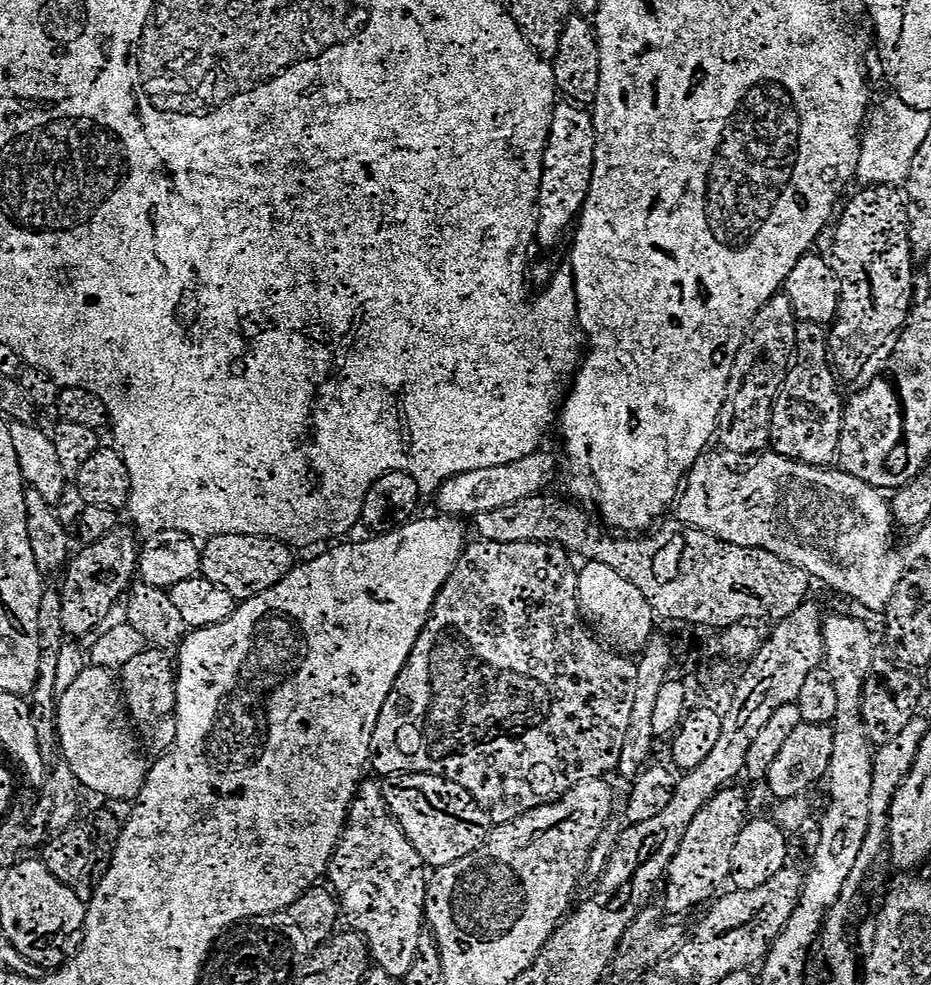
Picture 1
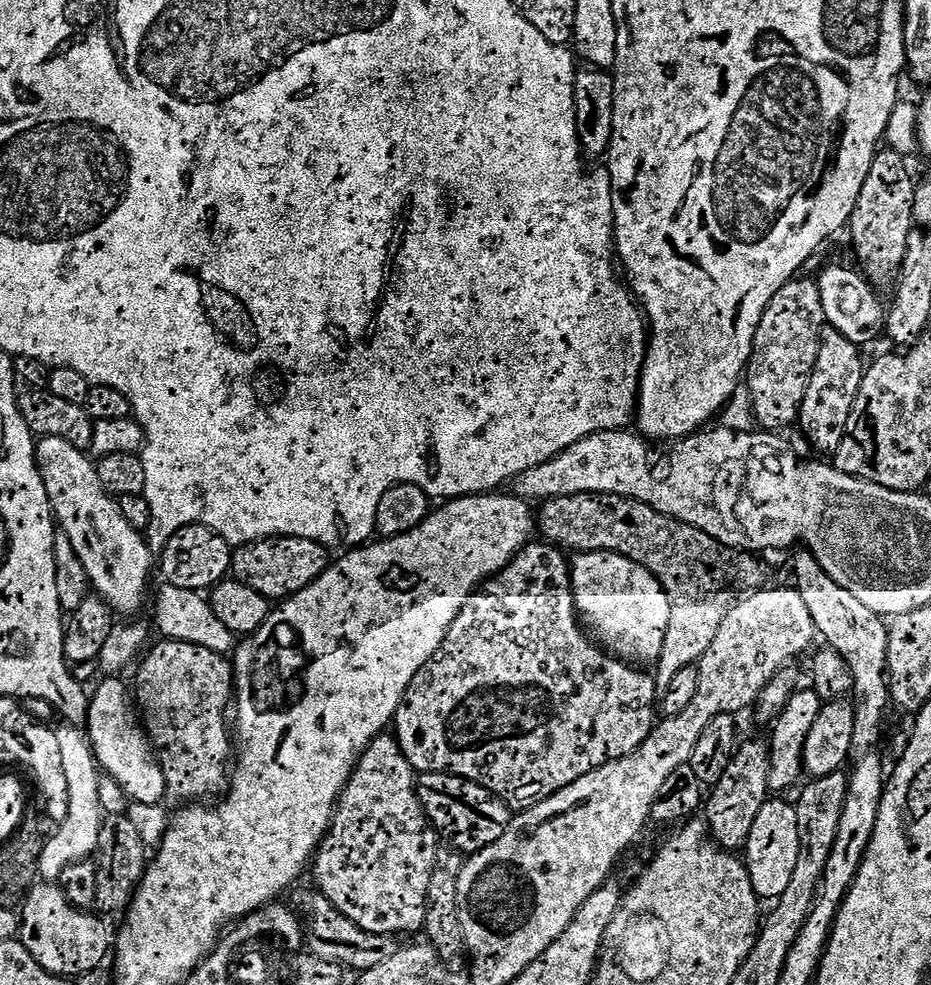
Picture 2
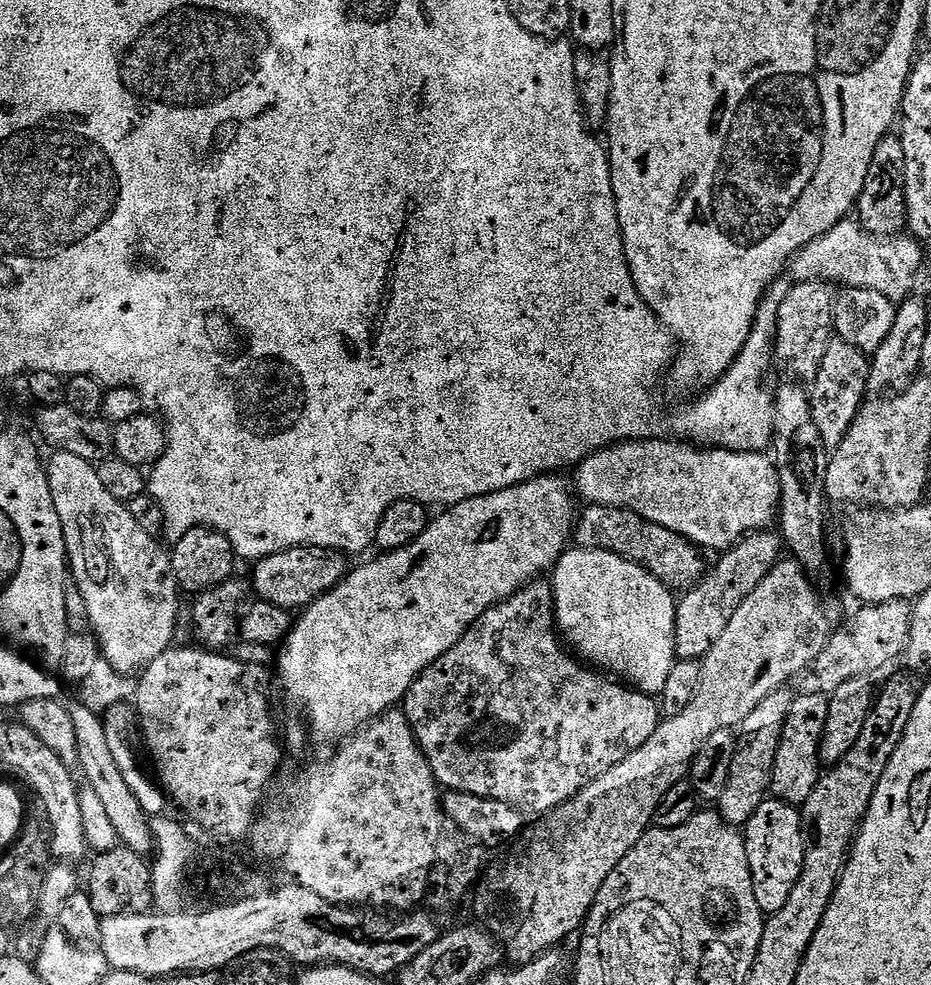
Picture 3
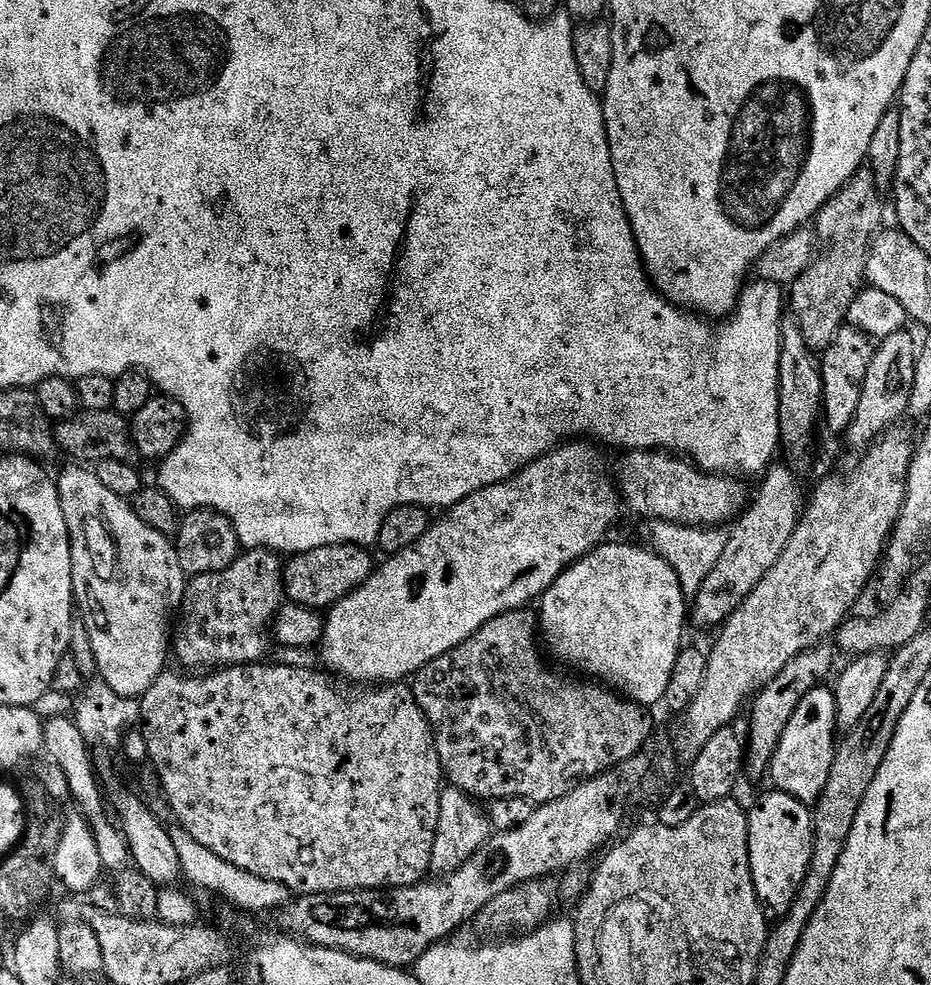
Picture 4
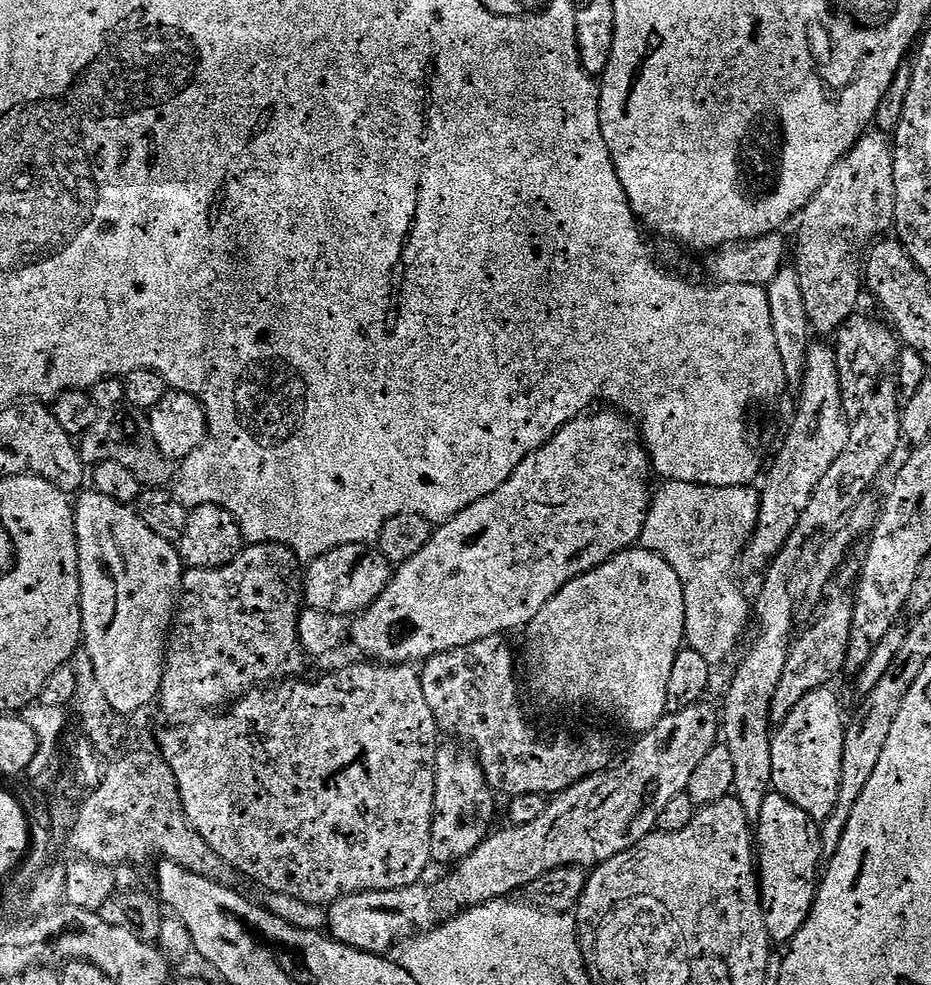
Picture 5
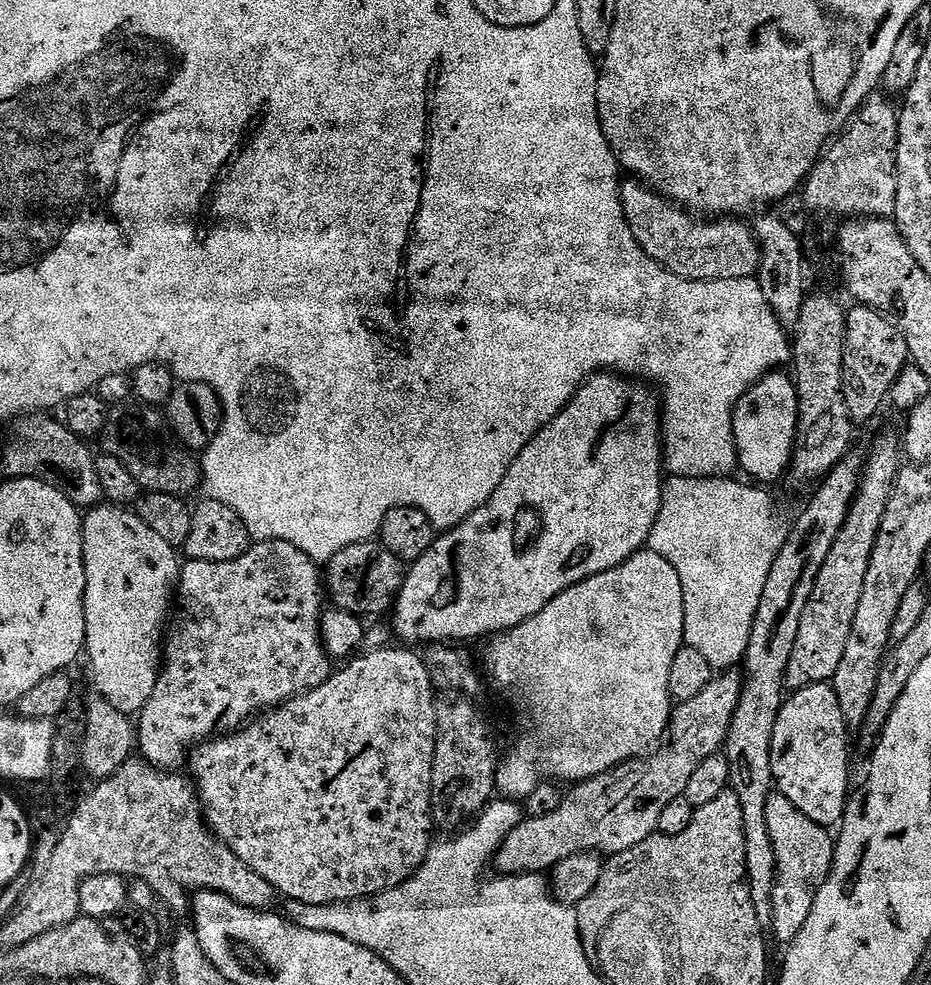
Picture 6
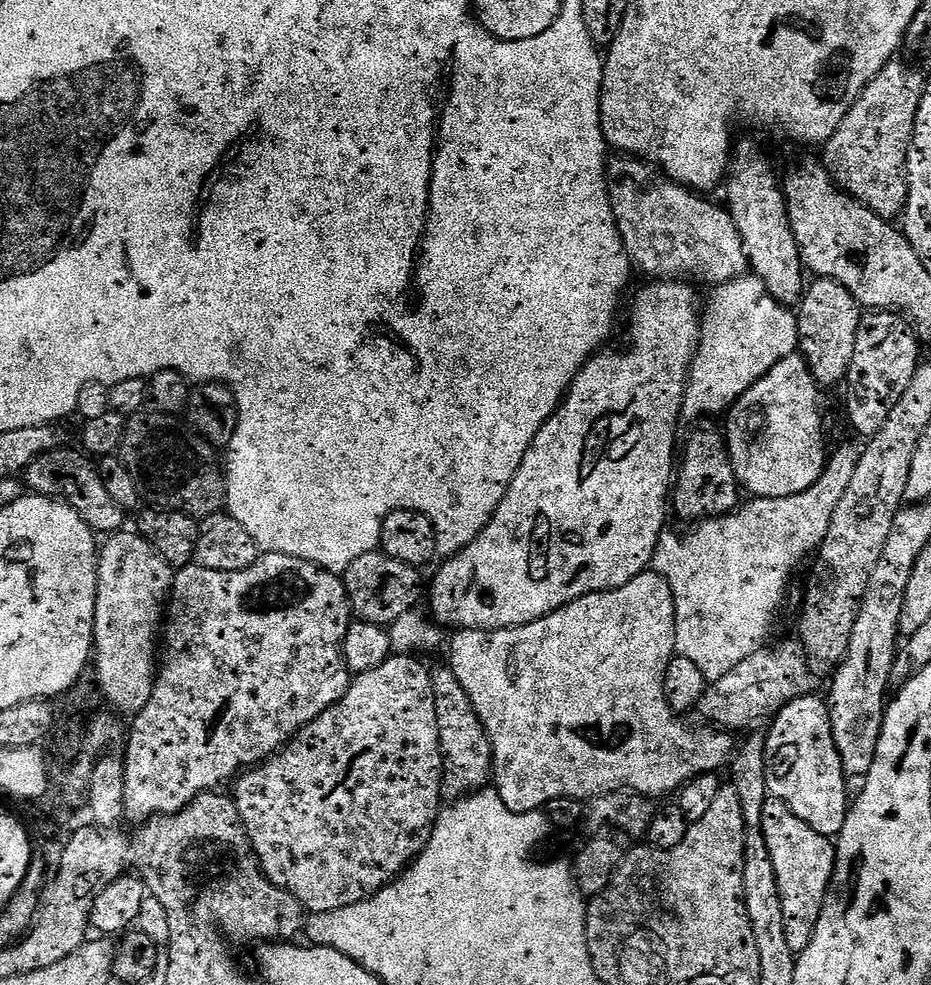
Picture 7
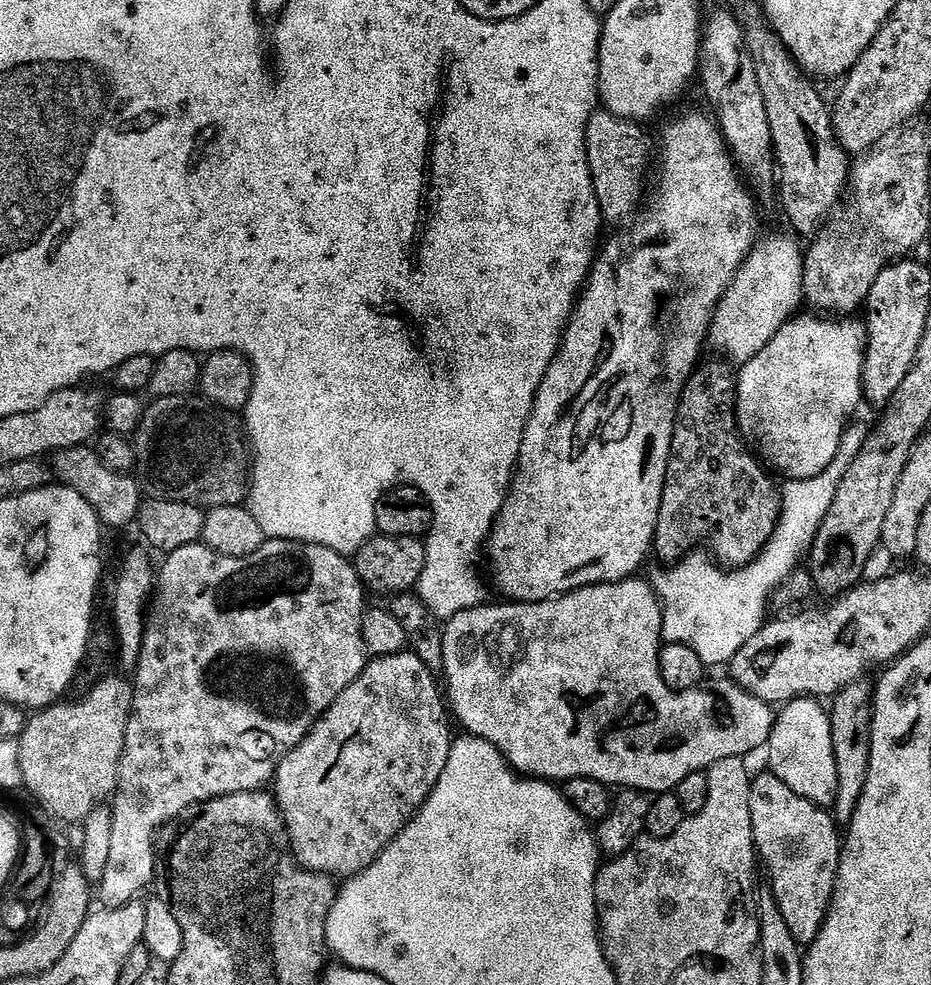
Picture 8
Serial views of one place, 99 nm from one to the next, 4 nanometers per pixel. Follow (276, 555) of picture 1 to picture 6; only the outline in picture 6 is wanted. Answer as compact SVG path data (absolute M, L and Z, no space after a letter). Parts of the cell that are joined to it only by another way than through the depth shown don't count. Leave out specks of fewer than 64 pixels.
M376 542L346 546L326 564L326 592L331 603L361 618L380 616L396 603L406 575L405 565Z

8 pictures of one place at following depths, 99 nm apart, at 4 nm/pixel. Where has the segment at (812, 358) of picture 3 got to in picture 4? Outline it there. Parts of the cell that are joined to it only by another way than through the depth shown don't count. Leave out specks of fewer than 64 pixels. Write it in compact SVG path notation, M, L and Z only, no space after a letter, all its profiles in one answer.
M861 170L814 221L814 232L823 245L822 251L790 286L791 315L802 330L802 338L813 350L830 346L834 334L845 327L851 303L861 291L870 245L884 220L884 200L880 196L883 196L881 189L876 187L871 171Z

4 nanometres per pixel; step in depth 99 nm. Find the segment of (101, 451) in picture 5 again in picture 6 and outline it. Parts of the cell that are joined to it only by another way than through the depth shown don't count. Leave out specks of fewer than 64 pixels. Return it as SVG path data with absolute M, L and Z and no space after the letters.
M152 406L128 407L109 411L108 425L98 437L98 444L104 447L101 448L103 455L118 458L122 466L134 474L134 482L138 482L145 493L157 492L188 498L195 488L197 491L201 487L201 461L189 449L177 443L163 411Z

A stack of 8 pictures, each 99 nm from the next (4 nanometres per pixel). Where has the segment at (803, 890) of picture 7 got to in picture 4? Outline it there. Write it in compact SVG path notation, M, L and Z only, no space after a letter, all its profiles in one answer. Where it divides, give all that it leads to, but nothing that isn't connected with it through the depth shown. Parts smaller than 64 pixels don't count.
M769 790L748 812L752 881L760 909L770 922L781 920L788 913L808 873L812 857L812 813L809 805L775 790Z

